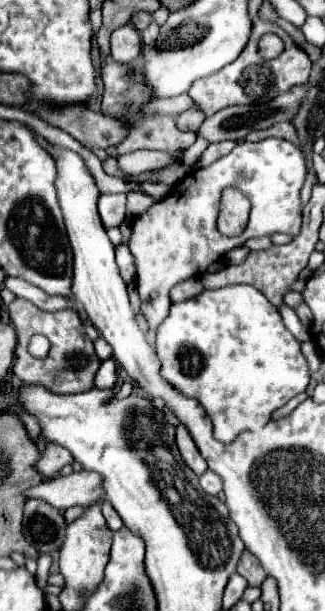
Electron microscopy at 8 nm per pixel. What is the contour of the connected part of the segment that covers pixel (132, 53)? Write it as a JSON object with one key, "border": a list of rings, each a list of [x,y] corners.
{"border":[[[125,24],[111,34],[111,58],[119,64],[133,62],[141,52],[141,34],[131,24]]]}

